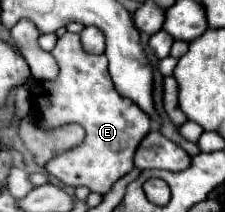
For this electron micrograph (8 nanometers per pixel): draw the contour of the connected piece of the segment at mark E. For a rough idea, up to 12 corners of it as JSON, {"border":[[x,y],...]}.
{"border":[[64,33],[60,73],[32,85],[48,131],[86,137],[44,171],[104,195],[134,167],[150,117],[114,89],[106,55]]}

